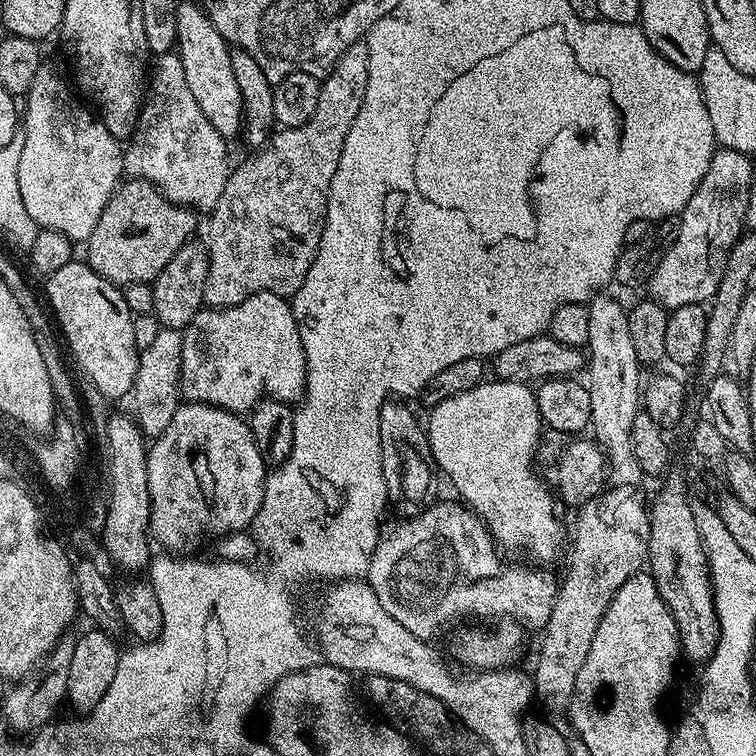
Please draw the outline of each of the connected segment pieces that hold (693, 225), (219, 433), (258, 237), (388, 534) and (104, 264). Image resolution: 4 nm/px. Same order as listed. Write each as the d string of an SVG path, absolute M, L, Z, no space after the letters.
M720 148L712 156L710 166L690 202L684 207L684 211L678 216L678 231L668 249L664 252L662 262L658 270L654 270L650 281L651 299L669 310L687 304L704 304L711 301L722 281L723 271L726 269L727 256L731 248L745 231L744 215L748 205L748 191L750 182L754 178L752 172L753 161L746 154L738 150Z
M184 402L181 403L180 409L174 414L174 418L170 421L170 426L162 431L162 434L151 441L148 448L148 461L146 462L146 482L150 490L150 506L152 513L150 514L150 532L156 540L161 544L163 551L168 554L196 554L200 547L207 540L219 542L225 537L233 536L236 532L245 531L255 520L260 503L262 502L262 494L264 493L264 477L266 475L266 461L262 453L258 450L258 446L254 442L254 434L248 426L247 419L243 415L235 412L227 412L221 408L215 408L212 404L203 402Z
M355 40L340 55L336 65L323 77L320 93L318 94L318 110L314 110L310 122L306 122L297 128L280 128L273 131L272 135L268 137L268 143L253 155L256 156L253 160L244 160L237 168L235 165L229 171L226 190L222 190L222 198L218 198L218 202L212 207L212 211L207 217L207 220L209 220L206 243L208 245L208 257L210 258L210 270L206 274L206 286L204 287L204 303L207 307L232 308L235 304L240 304L246 298L250 298L259 292L273 292L279 296L290 298L296 293L298 286L302 286L302 282L306 282L306 274L314 262L316 251L320 245L320 235L324 229L324 215L328 209L330 182L334 178L334 170L338 170L338 158L342 158L342 146L346 142L346 134L350 134L350 126L354 126L354 118L358 118L358 110L362 110L362 98L366 98L366 82L369 78L370 54L368 53L367 43L364 40Z
M455 499L433 502L427 508L422 508L417 516L397 519L397 524L392 524L388 529L385 527L379 533L376 541L376 549L370 558L370 566L366 573L366 583L372 587L374 594L378 594L378 602L382 602L382 607L386 609L386 614L390 614L390 618L397 620L401 626L406 626L406 630L410 630L410 634L414 634L418 638L432 642L435 636L439 634L440 628L444 628L447 624L452 624L456 620L456 616L513 616L516 620L521 620L528 628L536 628L543 630L546 622L550 618L550 610L554 610L554 602L556 601L556 589L558 587L557 577L552 577L550 573L543 572L543 567L532 566L536 568L496 568L489 576L484 576L481 580L476 580L476 560L480 564L492 564L496 560L497 545L494 543L492 533L488 527L484 525L484 521L463 502L457 502Z
M128 178L123 181L113 192L102 210L102 218L98 218L98 226L90 234L86 242L88 256L86 262L102 278L106 278L111 284L127 286L129 284L152 284L158 274L178 254L180 247L187 240L193 239L196 228L195 211L181 208L178 204L171 204L149 180Z

